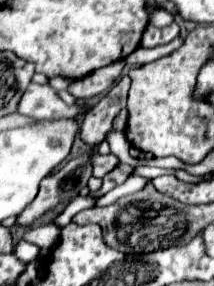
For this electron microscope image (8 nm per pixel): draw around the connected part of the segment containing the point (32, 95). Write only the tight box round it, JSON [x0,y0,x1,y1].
[18,83,89,119]

